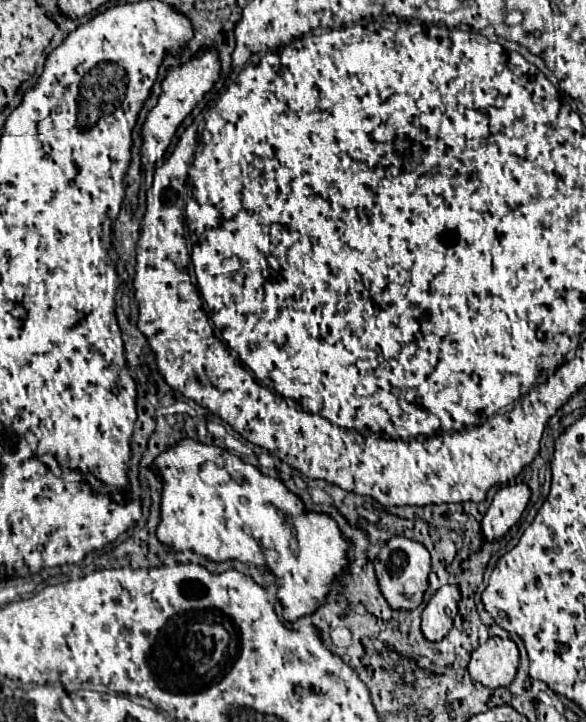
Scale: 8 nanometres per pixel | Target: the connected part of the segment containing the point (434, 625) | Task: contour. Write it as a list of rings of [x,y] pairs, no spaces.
[[[446,584],[432,596],[422,612],[422,632],[428,640],[438,642],[448,634],[452,620],[458,614],[460,598],[462,594],[458,584]]]

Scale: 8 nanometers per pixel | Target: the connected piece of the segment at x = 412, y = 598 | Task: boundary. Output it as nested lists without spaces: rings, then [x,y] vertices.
[[[394,536],[382,546],[378,560],[374,562],[374,568],[376,568],[380,590],[392,608],[414,610],[420,606],[422,596],[428,588],[428,574],[432,570],[430,552],[426,550],[424,544],[404,536]]]

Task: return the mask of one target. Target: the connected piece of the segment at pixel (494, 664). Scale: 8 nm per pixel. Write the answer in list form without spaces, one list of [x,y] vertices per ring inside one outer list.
[[[488,638],[474,652],[468,664],[470,676],[486,688],[508,686],[518,670],[520,652],[510,638]]]

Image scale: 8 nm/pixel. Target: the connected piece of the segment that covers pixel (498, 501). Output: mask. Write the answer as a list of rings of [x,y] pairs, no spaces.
[[[514,484],[498,490],[482,518],[480,536],[488,542],[498,542],[520,520],[528,500],[530,490],[526,484]]]

